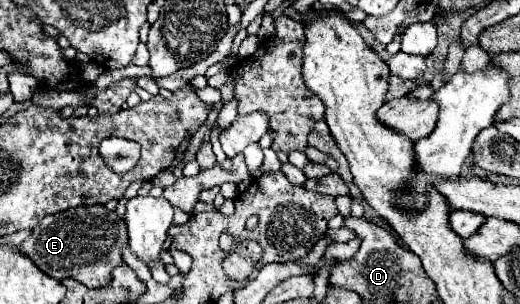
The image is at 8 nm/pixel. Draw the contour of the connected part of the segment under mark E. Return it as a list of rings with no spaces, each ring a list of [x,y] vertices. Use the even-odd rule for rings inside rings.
[[[77,206],[43,218],[17,250],[25,254],[39,270],[55,280],[73,278],[87,288],[101,288],[111,282],[111,270],[119,266],[121,248],[127,244],[125,222],[103,206]]]

